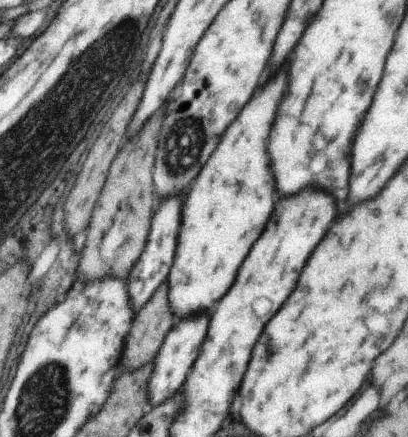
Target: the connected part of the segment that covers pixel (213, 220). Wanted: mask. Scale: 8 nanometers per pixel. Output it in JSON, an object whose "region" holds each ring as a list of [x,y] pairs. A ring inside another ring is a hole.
{"region":[[[280,71],[260,87],[260,93],[252,97],[252,105],[248,105],[240,117],[236,116],[228,133],[223,133],[220,149],[211,153],[208,169],[200,173],[200,181],[196,181],[186,195],[180,253],[176,253],[176,269],[172,269],[172,277],[168,277],[168,285],[172,285],[168,291],[172,293],[172,311],[182,317],[212,309],[212,305],[230,289],[240,263],[272,215],[276,201],[274,193],[278,191],[266,145],[286,85],[286,71]]]}

